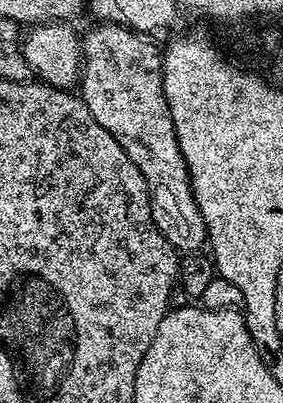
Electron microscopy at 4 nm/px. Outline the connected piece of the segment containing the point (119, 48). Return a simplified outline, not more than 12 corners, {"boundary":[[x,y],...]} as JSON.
{"boundary":[[125,25],[81,38],[80,96],[194,255],[206,224],[164,95],[161,48]]}

